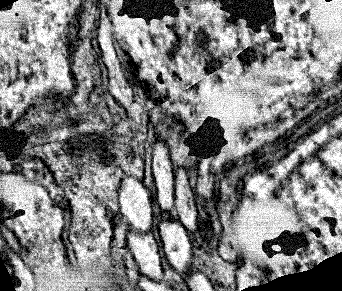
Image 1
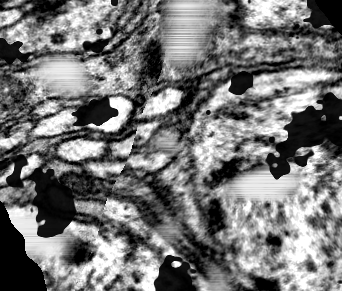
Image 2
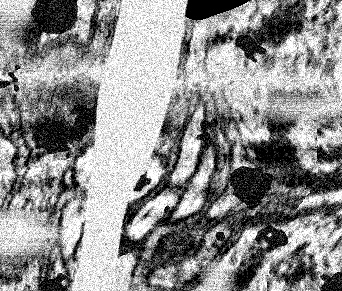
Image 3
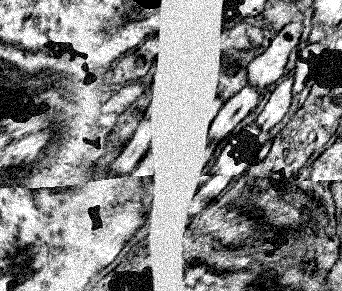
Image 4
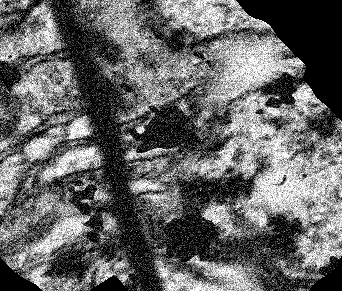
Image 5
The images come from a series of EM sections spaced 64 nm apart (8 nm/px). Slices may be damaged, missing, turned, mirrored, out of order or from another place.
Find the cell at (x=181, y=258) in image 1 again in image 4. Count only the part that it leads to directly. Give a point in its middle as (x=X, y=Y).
(x=229, y=114)

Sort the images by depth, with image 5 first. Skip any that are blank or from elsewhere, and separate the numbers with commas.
5, 4, 3, 2, 1

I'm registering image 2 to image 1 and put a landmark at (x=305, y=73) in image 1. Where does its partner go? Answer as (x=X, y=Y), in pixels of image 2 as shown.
(x=255, y=241)

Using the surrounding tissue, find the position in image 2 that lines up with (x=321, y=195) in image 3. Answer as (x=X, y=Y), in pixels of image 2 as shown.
(x=175, y=247)

